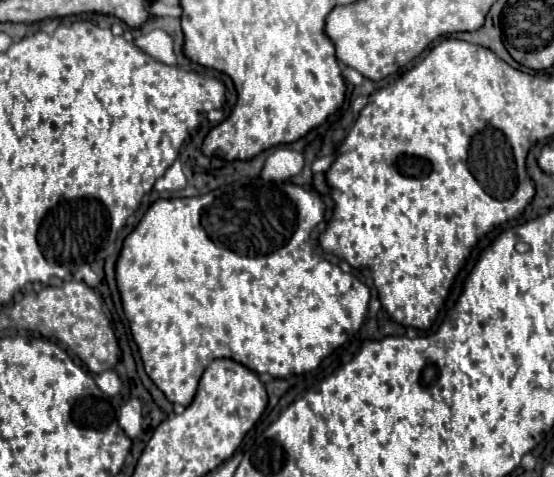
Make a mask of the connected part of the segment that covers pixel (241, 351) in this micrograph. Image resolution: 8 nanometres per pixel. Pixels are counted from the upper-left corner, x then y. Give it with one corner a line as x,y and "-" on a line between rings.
250,176
248,180
238,180
230,186
224,186
224,192
214,190
214,192
208,192
204,196
194,196
194,198
170,198
170,200
160,198
146,210
138,226
126,236
122,244
120,256
116,260
116,284
122,298
124,314
130,322
134,342
144,362
144,370
172,404
178,402
182,406
188,406
194,400
204,368
216,358
232,358
244,364
246,368
254,370
256,374
268,372
270,376
276,376
276,378
288,378
288,376
304,374
318,368
318,364
328,354
332,354
338,346
342,346
346,338
362,326
364,316
368,312
368,300
370,300
368,286
360,282
354,274
342,272
340,266
330,264
328,260
322,260
320,256
316,256
310,244
310,230
314,230
316,224
322,222
322,218
324,218
324,202
320,200
318,192
306,190
292,182
280,182
280,184
264,182
258,176
256,178

